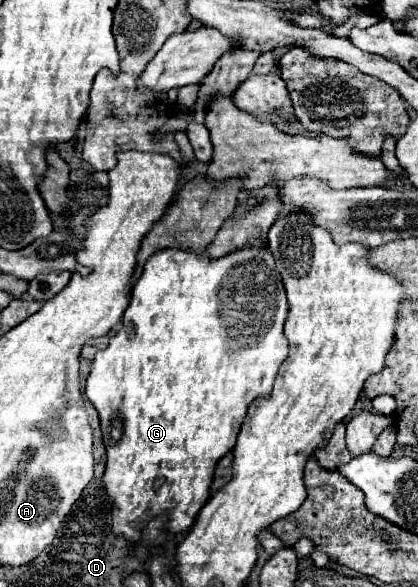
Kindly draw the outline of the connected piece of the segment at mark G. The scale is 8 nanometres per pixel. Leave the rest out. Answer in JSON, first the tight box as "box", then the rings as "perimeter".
{"box":[86,249,288,545],"perimeter":[[[164,249],[160,253],[154,253],[148,263],[144,265],[142,277],[136,281],[132,289],[132,299],[128,309],[122,317],[122,329],[116,333],[116,337],[110,339],[108,349],[98,351],[96,359],[92,363],[92,371],[86,379],[86,397],[92,401],[100,415],[100,425],[104,433],[104,445],[106,445],[106,471],[102,475],[102,487],[112,497],[112,531],[116,537],[124,537],[128,545],[136,545],[140,541],[140,533],[146,527],[146,523],[156,515],[168,515],[166,531],[170,533],[184,533],[192,527],[198,511],[204,507],[204,503],[210,497],[210,485],[214,477],[216,463],[234,449],[236,437],[240,433],[240,427],[244,423],[244,417],[258,397],[270,397],[272,383],[276,377],[276,371],[280,363],[288,355],[288,341],[284,337],[284,321],[288,315],[288,301],[286,291],[282,285],[282,277],[276,271],[274,257],[268,249],[238,249],[226,257],[220,257],[216,261],[210,261],[206,253],[192,253],[192,251],[180,251],[180,249]]]}

